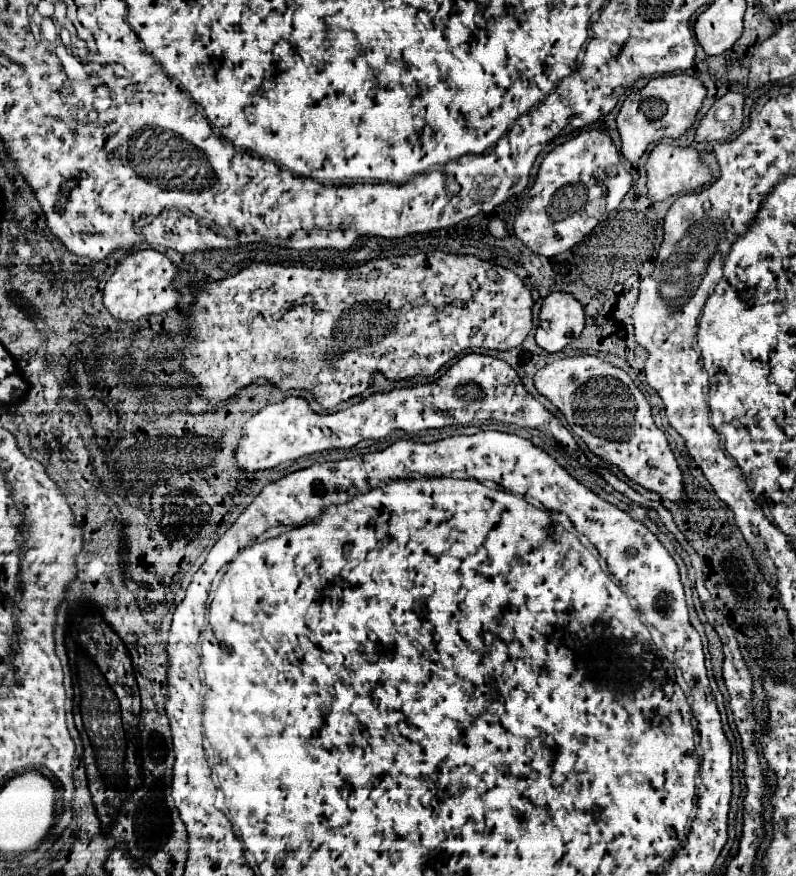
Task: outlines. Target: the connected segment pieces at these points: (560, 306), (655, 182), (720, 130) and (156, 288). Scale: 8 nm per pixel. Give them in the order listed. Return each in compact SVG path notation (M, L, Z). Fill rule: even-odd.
M552 292L540 308L536 342L546 352L554 354L574 342L584 330L584 310L580 302L564 292Z
M658 144L650 152L646 162L646 176L648 176L648 184L646 184L648 198L654 202L666 200L668 196L680 192L682 194L692 192L712 180L710 170L700 162L700 154L694 148L680 148L680 146L666 146L666 144Z
M728 92L712 104L696 128L696 142L724 142L742 128L744 96Z
M140 248L130 256L124 256L118 262L112 278L106 282L106 308L114 318L126 322L136 322L150 314L162 314L176 308L176 282L178 268L164 254L150 248Z

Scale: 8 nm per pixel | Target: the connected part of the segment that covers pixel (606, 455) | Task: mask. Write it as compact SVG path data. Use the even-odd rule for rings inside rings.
M574 356L554 360L540 368L534 376L534 386L566 416L572 432L586 442L592 454L620 468L638 486L658 492L678 506L686 506L682 472L668 440L656 428L648 400L624 370L596 356Z

